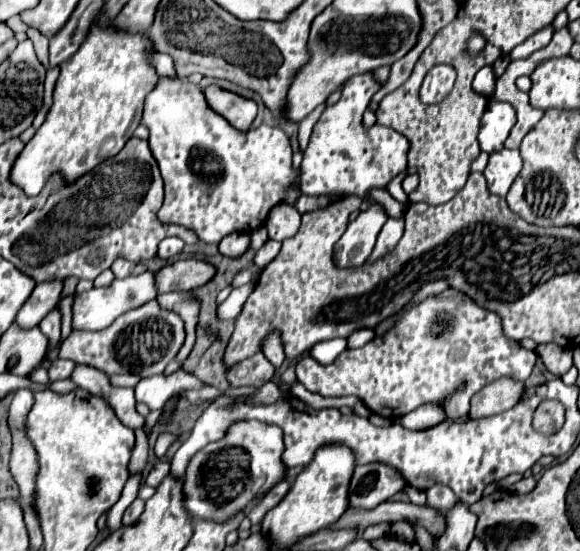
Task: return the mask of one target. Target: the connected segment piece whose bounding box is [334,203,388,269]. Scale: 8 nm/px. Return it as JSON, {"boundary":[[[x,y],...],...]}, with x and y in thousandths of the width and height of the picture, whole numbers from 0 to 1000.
{"boundary":[[[645,368],[624,383],[597,416],[597,423],[576,445],[576,477],[586,488],[617,485],[641,459],[648,430],[666,405],[669,390],[659,372]]]}

